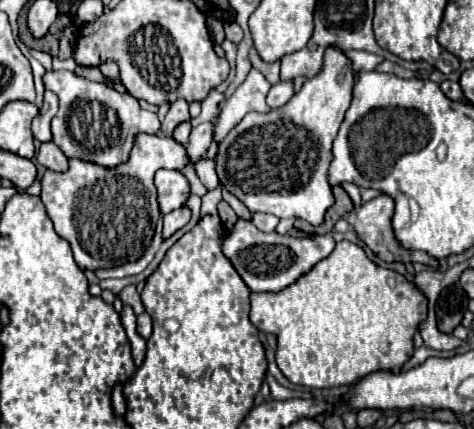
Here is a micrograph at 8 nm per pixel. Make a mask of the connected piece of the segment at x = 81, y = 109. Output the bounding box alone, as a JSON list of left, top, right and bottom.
[43,70,159,166]

